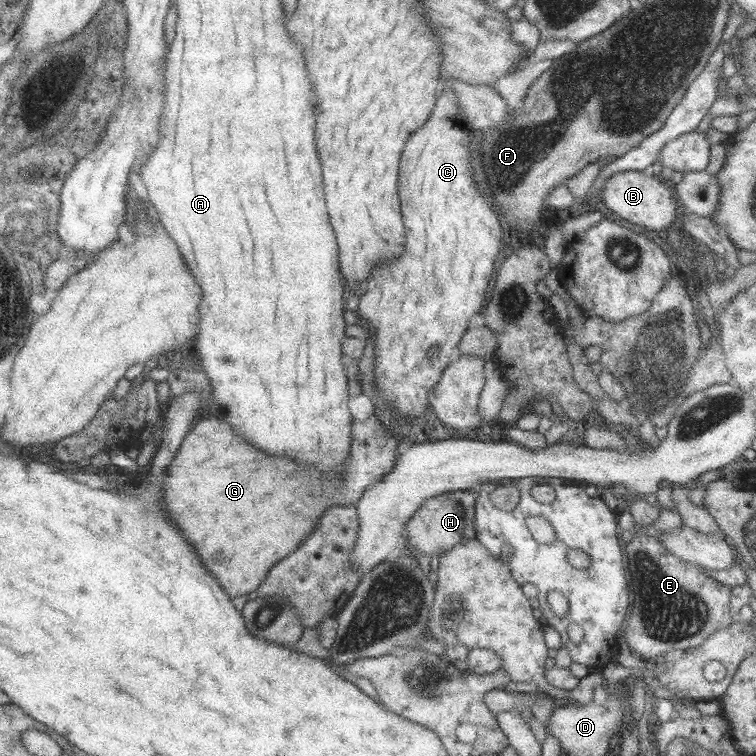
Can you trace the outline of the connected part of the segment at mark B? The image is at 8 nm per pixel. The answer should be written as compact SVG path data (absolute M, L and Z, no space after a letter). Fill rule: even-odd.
M623 171L614 172L604 180L600 198L614 216L629 221L634 225L645 228L649 232L667 229L674 220L675 192L660 177L654 177L649 172Z

